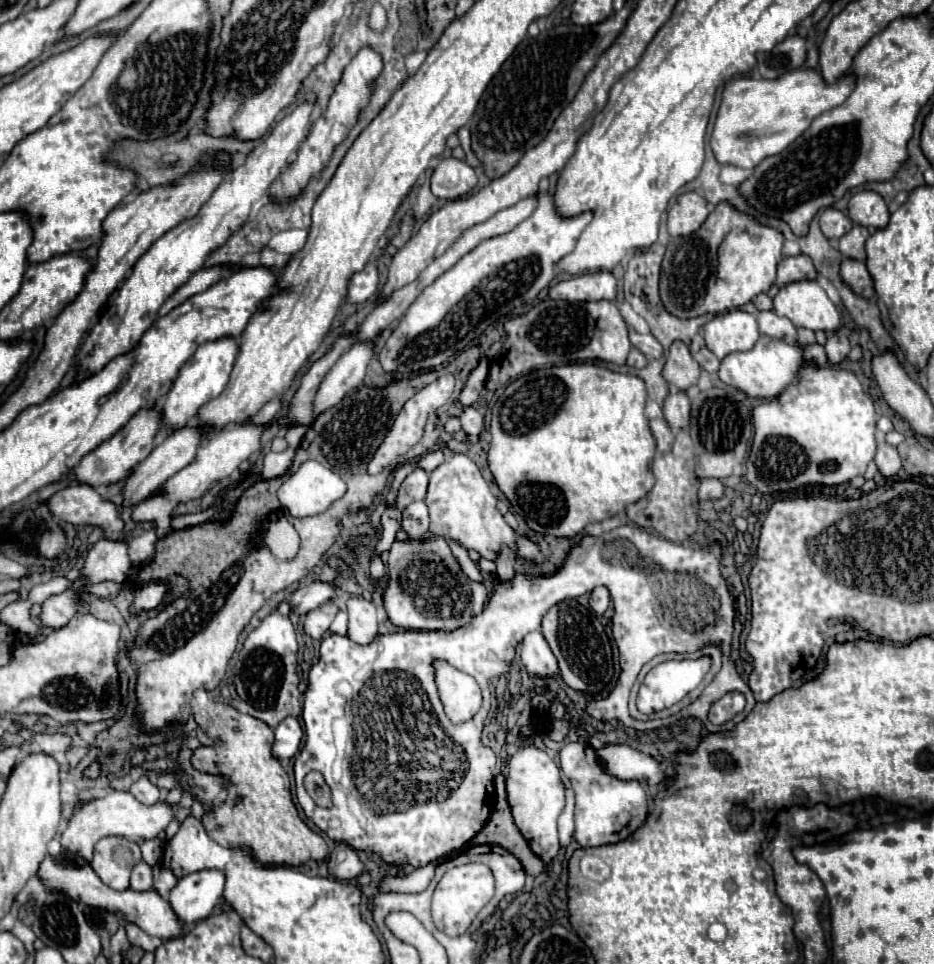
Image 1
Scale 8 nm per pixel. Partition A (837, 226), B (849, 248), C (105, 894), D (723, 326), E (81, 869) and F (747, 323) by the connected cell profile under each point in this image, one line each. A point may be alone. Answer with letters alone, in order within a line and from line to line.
A
B
C E
D F

